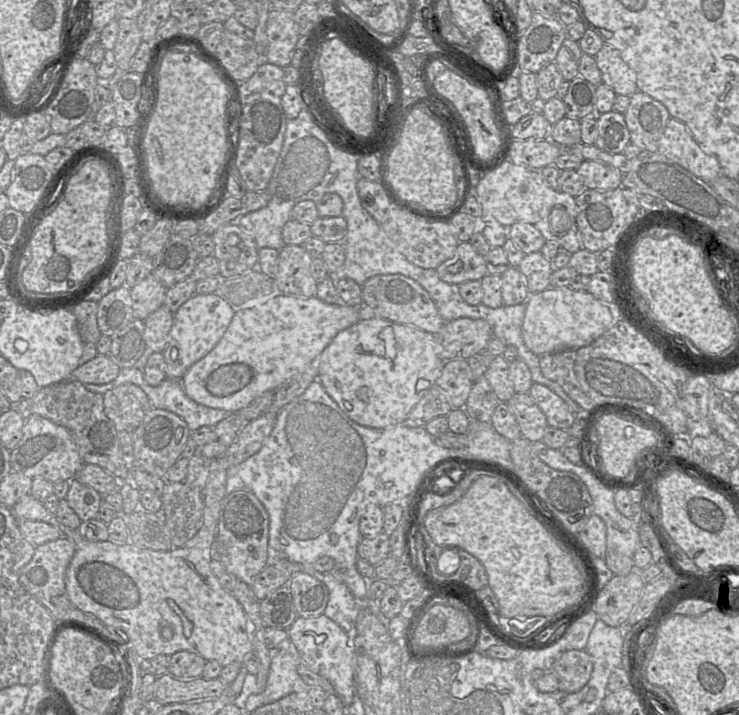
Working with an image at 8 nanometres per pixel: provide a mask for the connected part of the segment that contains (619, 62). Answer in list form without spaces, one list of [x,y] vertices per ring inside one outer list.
[[[603,44],[594,57],[601,72],[602,83],[611,88],[616,95],[630,97],[638,91],[635,72],[615,48]]]

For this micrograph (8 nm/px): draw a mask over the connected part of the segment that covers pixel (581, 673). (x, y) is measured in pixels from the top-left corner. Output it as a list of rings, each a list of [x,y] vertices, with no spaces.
[[[567,650],[555,660],[552,672],[557,676],[560,691],[572,693],[590,680],[593,665],[586,650]]]

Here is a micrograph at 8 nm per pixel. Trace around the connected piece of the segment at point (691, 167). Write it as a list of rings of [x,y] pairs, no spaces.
[[[675,118],[669,119],[657,152],[707,183],[723,175],[717,158],[705,153],[686,125]]]

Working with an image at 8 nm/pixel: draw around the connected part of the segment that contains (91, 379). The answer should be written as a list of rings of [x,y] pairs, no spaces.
[[[98,354],[88,362],[79,365],[72,378],[81,383],[106,384],[114,380],[121,368],[107,354]]]

